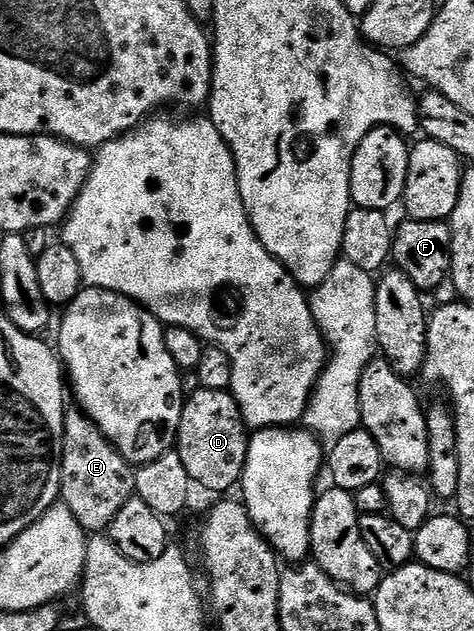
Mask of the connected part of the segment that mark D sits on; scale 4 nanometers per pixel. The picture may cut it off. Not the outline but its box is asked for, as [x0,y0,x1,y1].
[177,388,249,493]

